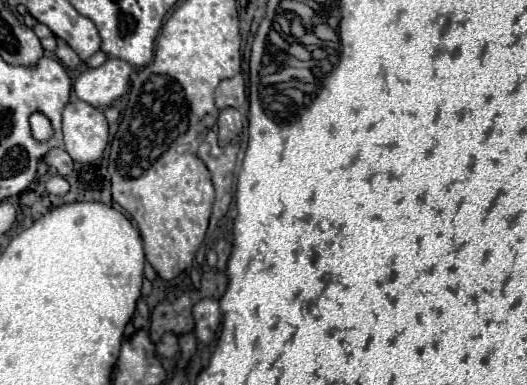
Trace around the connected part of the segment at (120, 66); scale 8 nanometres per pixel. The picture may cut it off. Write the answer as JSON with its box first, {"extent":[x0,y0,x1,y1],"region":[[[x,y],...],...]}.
{"extent":[73,58,131,108],"region":[[[109,58],[95,70],[85,70],[73,84],[75,96],[95,108],[107,108],[129,88],[131,66],[125,60]]]}

